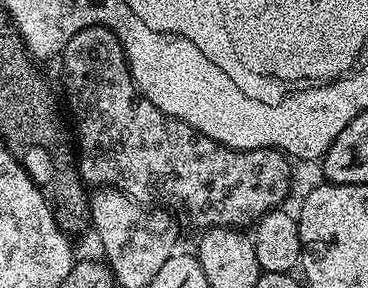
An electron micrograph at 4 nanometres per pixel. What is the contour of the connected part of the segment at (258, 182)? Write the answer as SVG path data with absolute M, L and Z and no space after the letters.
M90 27L89 29L81 29L81 33L73 33L73 37L69 37L69 45L65 45L65 49L61 53L61 60L63 59L63 91L67 94L67 103L65 99L65 107L69 112L71 110L71 115L75 118L75 127L79 130L79 141L77 137L77 160L79 166L79 175L83 182L87 185L90 185L92 188L103 188L103 187L111 187L119 190L121 193L128 195L128 197L133 200L136 204L139 205L171 205L167 203L176 203L179 207L184 207L185 210L191 214L191 219L193 222L199 226L199 229L206 229L208 227L234 227L236 229L247 229L252 225L259 222L259 218L262 217L265 213L269 213L270 211L282 208L284 206L283 203L287 199L287 194L291 191L291 166L293 166L292 160L288 158L288 156L284 155L282 151L273 148L273 147L262 147L261 149L253 149L252 151L234 151L231 147L226 147L225 145L221 145L217 141L213 141L209 137L205 137L200 133L200 131L194 131L189 125L185 125L185 121L181 121L180 119L174 119L171 115L166 115L164 111L161 109L157 109L157 105L153 105L153 101L149 101L143 95L143 92L139 90L138 85L135 84L135 78L131 75L131 70L129 69L129 65L127 64L127 54L123 52L122 45L119 44L119 38L114 35L112 31L109 30L108 27Z

